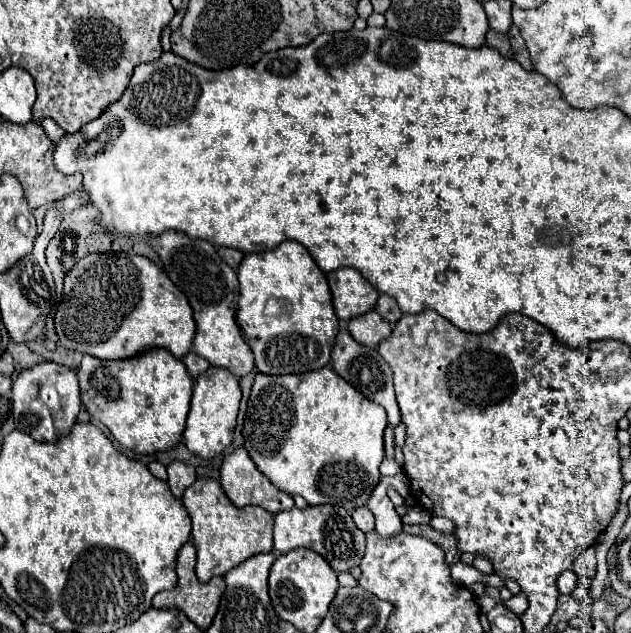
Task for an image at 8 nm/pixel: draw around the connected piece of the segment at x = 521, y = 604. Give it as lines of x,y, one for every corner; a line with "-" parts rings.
520,593
520,595
514,595
514,597
510,597
508,601
504,601
502,603
506,609
510,609
512,613
516,613
518,617
522,617
524,615
524,611
528,609
528,599
524,597
524,593

